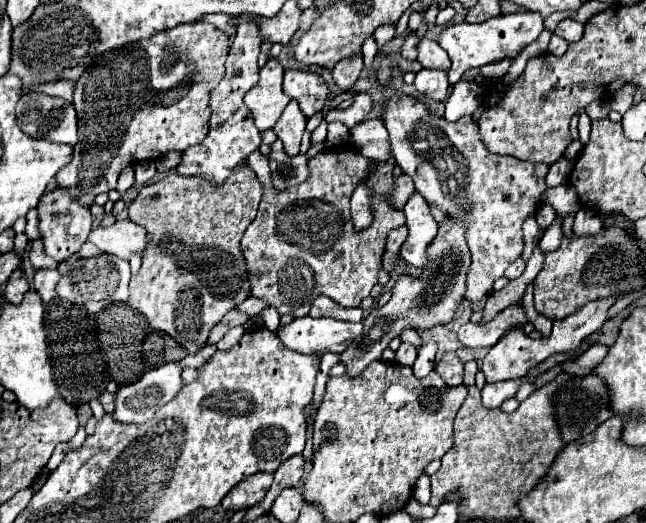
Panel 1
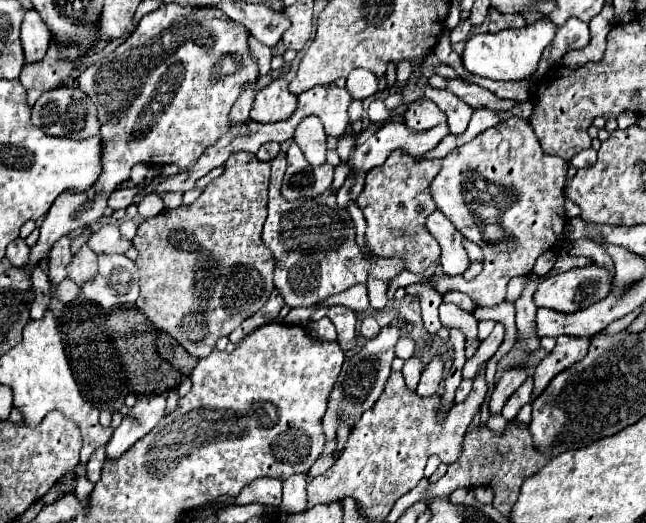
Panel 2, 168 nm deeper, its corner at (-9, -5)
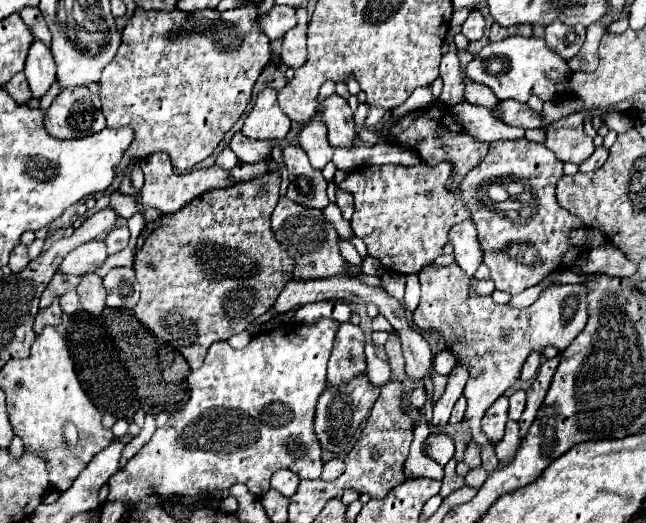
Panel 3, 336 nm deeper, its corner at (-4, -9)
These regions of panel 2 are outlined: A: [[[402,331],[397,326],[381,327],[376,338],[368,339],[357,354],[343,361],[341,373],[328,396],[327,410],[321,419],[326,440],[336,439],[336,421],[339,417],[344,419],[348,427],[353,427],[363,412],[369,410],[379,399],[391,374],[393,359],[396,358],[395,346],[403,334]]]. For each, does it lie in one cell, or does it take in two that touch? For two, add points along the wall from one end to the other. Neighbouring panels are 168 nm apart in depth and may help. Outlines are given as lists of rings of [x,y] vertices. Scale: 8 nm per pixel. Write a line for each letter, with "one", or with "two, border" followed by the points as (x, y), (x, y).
A: one

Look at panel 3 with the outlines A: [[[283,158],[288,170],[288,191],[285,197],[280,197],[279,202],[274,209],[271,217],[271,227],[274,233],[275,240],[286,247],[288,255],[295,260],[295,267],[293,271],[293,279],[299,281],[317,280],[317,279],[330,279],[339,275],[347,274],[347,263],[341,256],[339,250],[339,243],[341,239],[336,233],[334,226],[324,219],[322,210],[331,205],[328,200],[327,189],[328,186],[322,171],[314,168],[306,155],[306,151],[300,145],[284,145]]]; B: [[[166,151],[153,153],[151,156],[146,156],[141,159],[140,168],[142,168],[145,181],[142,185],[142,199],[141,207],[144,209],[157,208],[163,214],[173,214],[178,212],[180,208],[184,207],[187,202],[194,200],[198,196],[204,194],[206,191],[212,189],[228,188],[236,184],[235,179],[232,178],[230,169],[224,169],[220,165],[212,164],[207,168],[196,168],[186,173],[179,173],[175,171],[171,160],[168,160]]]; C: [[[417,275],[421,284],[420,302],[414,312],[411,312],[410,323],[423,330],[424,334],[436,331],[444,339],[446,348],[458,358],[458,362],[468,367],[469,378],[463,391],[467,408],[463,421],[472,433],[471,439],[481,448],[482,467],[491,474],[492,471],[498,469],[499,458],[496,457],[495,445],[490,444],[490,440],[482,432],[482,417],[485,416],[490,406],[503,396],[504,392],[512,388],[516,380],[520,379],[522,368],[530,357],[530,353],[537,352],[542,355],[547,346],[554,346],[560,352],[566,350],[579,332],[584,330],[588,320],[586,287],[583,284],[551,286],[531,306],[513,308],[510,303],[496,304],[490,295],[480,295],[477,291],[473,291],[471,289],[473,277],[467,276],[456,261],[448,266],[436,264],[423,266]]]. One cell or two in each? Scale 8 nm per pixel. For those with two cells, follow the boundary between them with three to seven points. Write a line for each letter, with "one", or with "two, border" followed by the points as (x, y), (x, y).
A: two, border (284, 197), (304, 207), (313, 207), (321, 210)
B: one
C: one

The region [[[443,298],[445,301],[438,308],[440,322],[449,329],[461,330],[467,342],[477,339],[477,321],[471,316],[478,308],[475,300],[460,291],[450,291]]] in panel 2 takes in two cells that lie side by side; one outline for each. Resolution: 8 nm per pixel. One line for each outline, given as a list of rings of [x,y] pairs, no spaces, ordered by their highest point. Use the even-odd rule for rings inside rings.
[[[450,291],[443,298],[445,300],[444,303],[455,304],[456,306],[459,306],[459,308],[461,308],[462,310],[465,310],[471,314],[475,311],[475,309],[478,308],[475,300],[471,300],[469,296],[460,291]]]
[[[441,303],[438,308],[438,315],[440,322],[445,327],[461,330],[465,336],[465,341],[471,342],[477,339],[477,321],[471,316],[471,313],[452,303]]]

